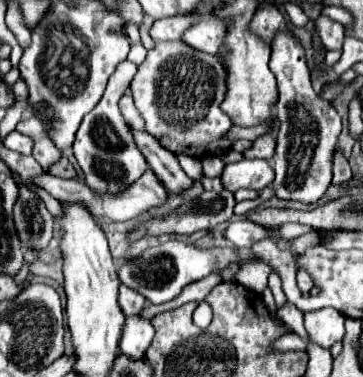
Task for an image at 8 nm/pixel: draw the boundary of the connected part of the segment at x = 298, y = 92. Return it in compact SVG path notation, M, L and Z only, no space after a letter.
M278 34L272 44L270 70L278 80L278 102L276 116L280 118L280 130L276 134L274 172L276 178L270 184L274 194L284 200L300 200L314 204L322 198L326 188L332 184L332 154L338 144L340 116L332 102L316 98L310 78L302 78L302 66L306 66L304 48L294 42L290 34Z

